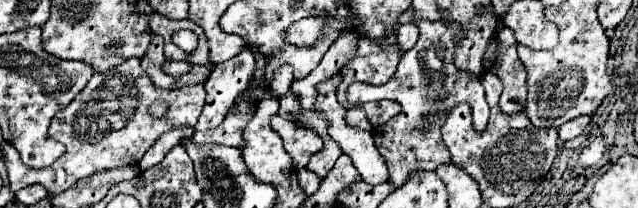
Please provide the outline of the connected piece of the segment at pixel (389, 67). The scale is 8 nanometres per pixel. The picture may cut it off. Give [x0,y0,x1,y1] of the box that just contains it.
[338,31,402,109]

